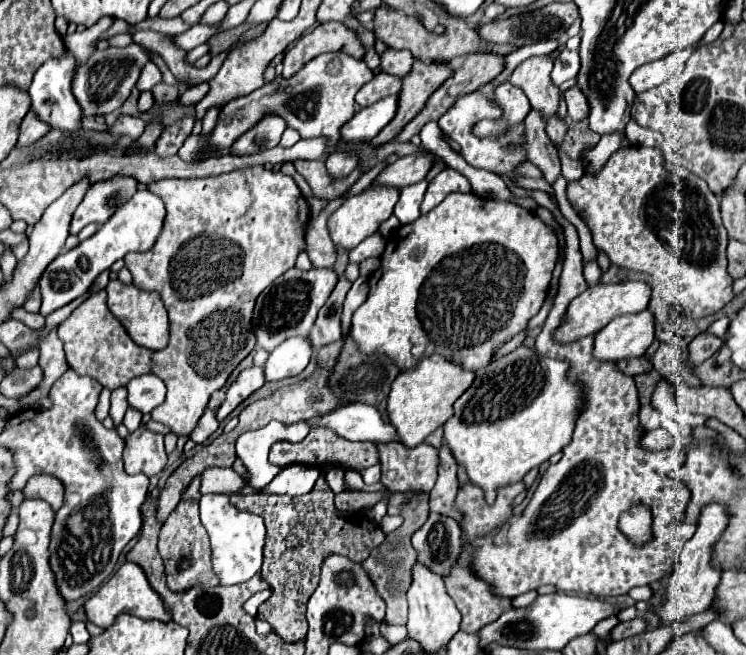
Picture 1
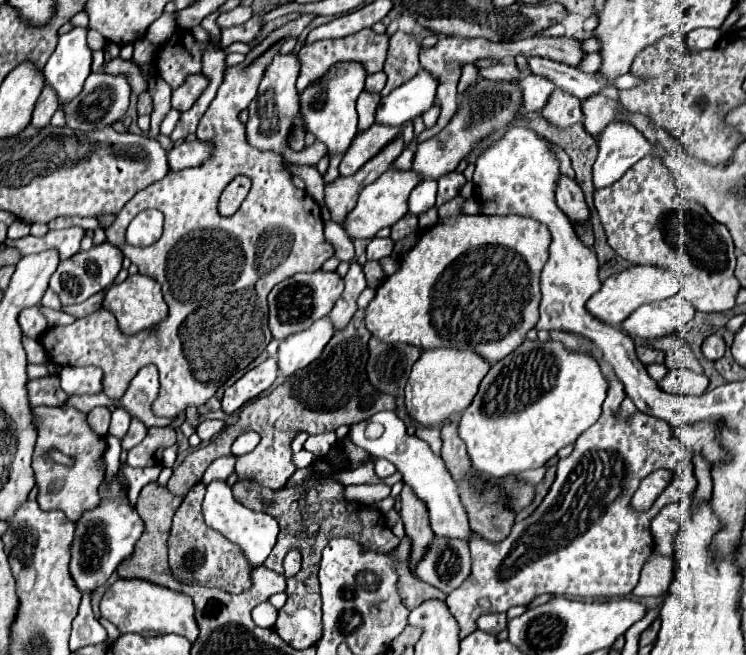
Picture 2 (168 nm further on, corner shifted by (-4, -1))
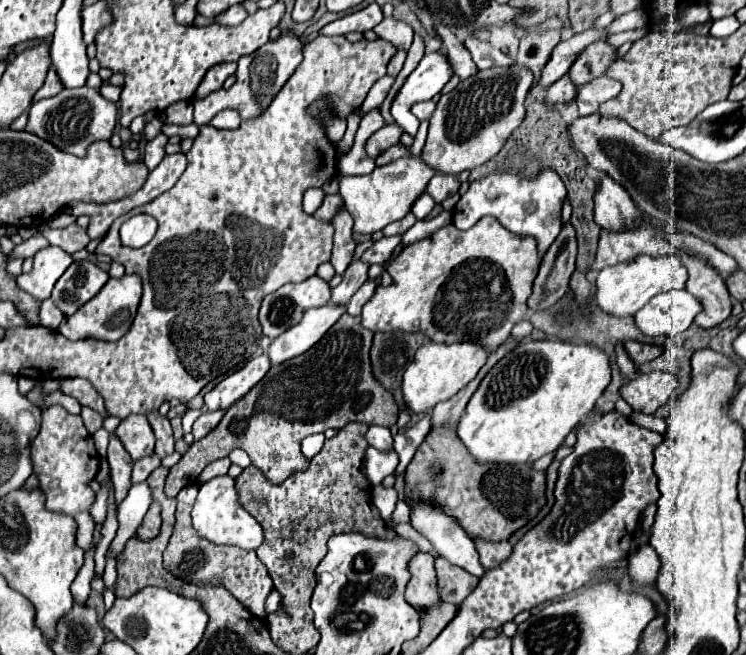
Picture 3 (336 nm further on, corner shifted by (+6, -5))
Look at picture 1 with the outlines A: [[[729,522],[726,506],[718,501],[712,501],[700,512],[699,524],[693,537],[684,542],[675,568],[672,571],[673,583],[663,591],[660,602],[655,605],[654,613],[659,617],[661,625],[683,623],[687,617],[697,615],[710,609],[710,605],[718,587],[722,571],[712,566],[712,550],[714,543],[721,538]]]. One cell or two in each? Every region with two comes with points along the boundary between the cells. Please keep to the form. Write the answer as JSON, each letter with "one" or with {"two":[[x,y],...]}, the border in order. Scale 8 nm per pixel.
{"A":"one"}

